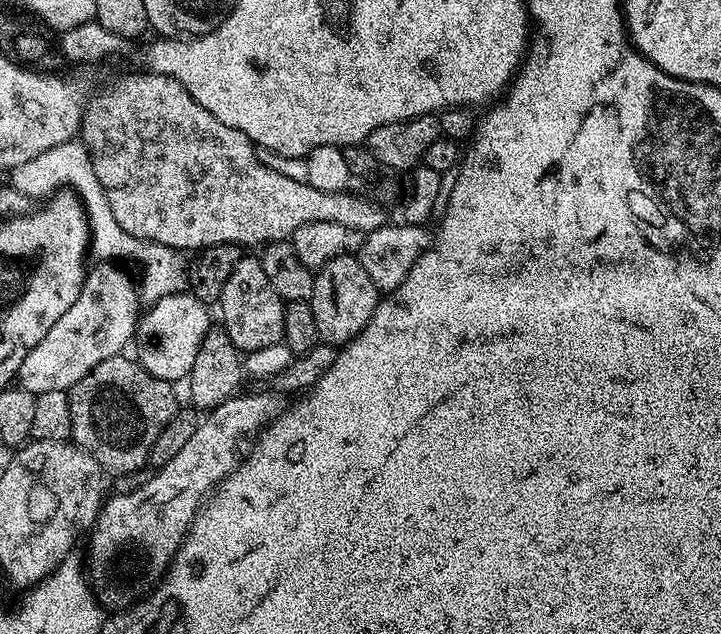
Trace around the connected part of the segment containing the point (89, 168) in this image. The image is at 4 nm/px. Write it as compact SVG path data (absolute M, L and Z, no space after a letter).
M79 139L67 140L62 146L54 146L38 154L38 158L30 158L30 162L11 169L10 176L11 187L29 196L33 202L43 201L61 190L75 192L88 215L91 255L96 255L95 259L100 262L137 260L144 267L140 280L138 276L138 295L141 301L155 302L167 296L179 296L188 292L189 257L183 251L155 244L153 240L134 238L134 234L126 234L126 230L122 230L122 226L114 222L114 214L110 214L110 202L106 202L106 194L94 174L92 159Z

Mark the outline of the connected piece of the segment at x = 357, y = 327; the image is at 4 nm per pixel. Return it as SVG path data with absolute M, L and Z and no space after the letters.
M351 254L334 257L313 275L312 281L314 290L310 303L320 340L333 346L348 344L368 325L374 310L380 305L380 289L370 282L370 274L362 270L359 259Z

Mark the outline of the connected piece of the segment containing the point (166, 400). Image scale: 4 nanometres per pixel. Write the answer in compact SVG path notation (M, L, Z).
M127 355L111 356L94 370L90 370L84 377L68 389L70 402L70 437L71 443L78 445L93 456L101 469L108 472L136 472L143 464L149 463L148 455L162 430L174 418L178 411L176 392L171 383L166 380L154 378L148 371L140 367L135 359L127 360Z

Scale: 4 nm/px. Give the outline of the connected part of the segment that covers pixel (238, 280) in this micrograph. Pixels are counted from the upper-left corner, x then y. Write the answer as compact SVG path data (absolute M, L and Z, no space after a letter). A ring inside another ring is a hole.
M241 255L238 266L234 266L234 274L226 278L226 286L222 286L222 294L218 301L222 326L229 338L241 353L257 352L266 346L281 343L284 338L284 306L285 301L270 286L270 278L266 278L266 270L262 270L259 259L255 255Z

